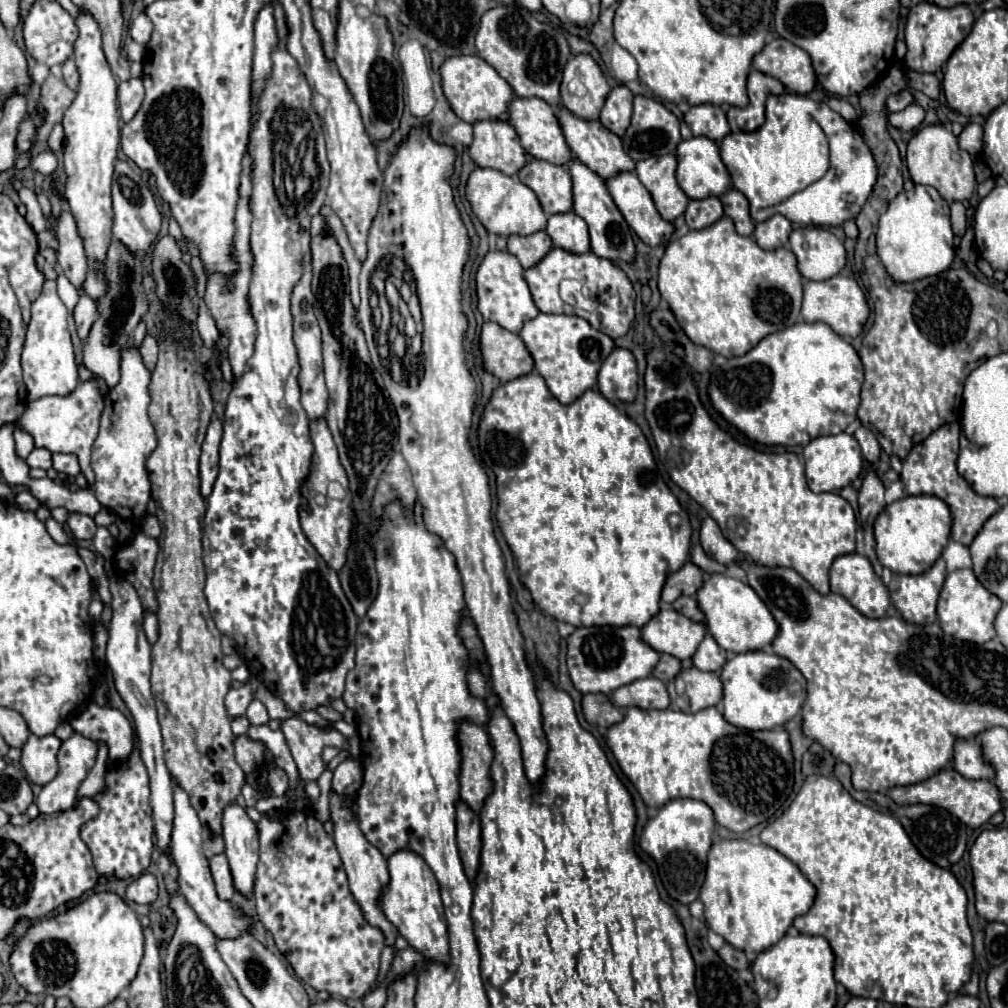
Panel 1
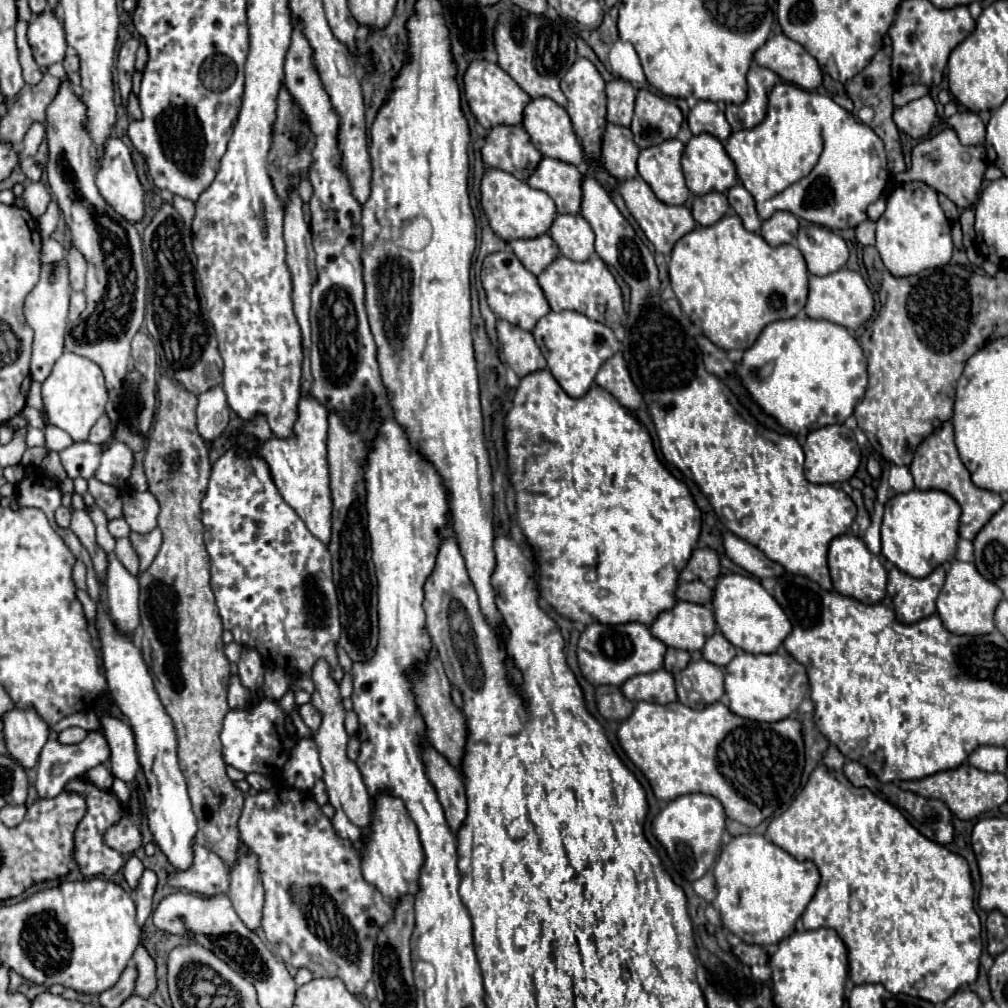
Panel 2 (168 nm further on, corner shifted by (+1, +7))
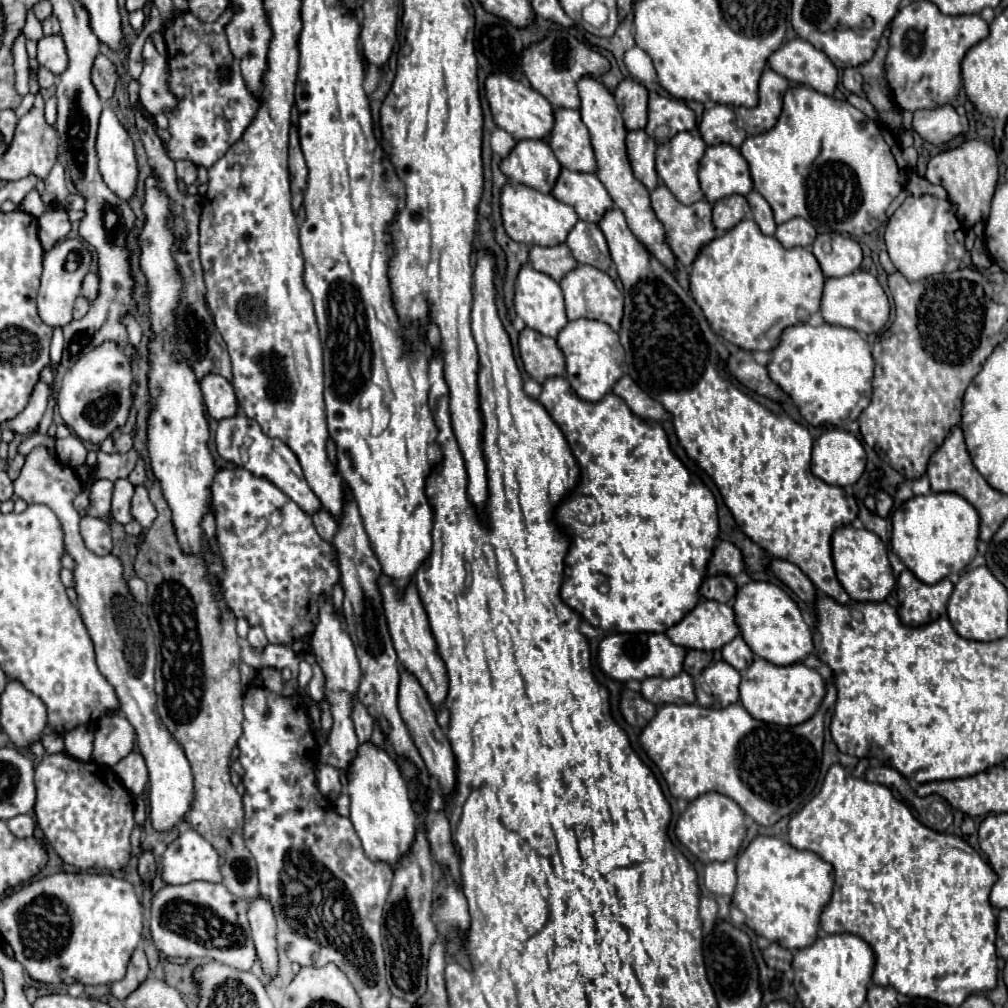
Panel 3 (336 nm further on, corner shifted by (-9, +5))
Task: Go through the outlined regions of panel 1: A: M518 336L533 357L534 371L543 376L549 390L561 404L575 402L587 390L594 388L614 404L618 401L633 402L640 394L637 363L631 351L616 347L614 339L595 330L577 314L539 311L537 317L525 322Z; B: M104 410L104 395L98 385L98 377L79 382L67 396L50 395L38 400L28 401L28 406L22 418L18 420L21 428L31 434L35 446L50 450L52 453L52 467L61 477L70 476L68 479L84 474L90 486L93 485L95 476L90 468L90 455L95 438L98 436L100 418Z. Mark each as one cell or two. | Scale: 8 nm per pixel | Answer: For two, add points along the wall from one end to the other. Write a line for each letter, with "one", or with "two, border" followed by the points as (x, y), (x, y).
A: two, border (615, 346), (598, 370), (595, 387)
B: two, border (52, 453), (73, 453), (77, 457), (82, 472)

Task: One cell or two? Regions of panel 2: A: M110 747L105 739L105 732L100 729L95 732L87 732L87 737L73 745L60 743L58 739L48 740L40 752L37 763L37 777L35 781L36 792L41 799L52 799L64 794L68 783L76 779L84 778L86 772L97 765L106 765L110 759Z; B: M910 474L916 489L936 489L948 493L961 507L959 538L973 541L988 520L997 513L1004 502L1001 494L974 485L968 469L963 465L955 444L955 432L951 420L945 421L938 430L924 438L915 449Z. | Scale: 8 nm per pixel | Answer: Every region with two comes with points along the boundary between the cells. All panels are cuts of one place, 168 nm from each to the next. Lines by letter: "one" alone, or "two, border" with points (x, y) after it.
A: one
B: one

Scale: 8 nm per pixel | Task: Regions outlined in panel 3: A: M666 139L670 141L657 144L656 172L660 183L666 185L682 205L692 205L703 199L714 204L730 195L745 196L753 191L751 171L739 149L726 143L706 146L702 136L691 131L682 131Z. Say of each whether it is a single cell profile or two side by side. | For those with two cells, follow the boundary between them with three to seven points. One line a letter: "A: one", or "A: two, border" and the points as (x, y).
A: two, border (707, 146), (698, 165), (698, 182), (704, 198)

